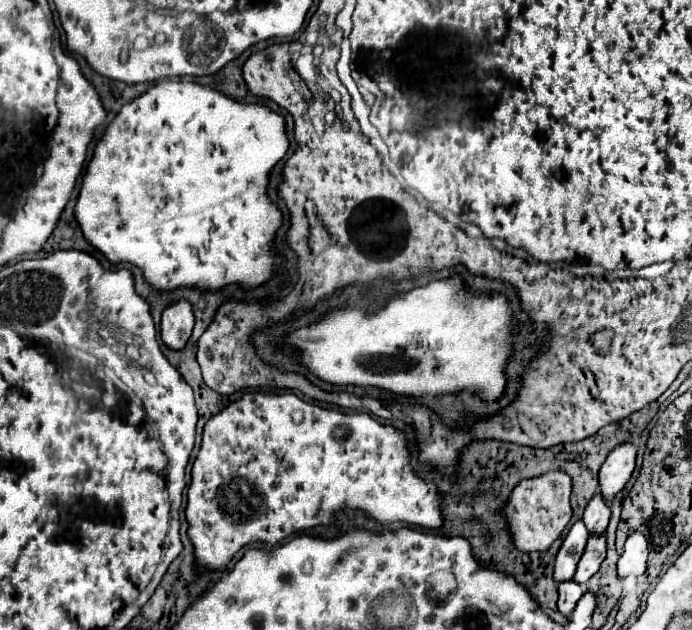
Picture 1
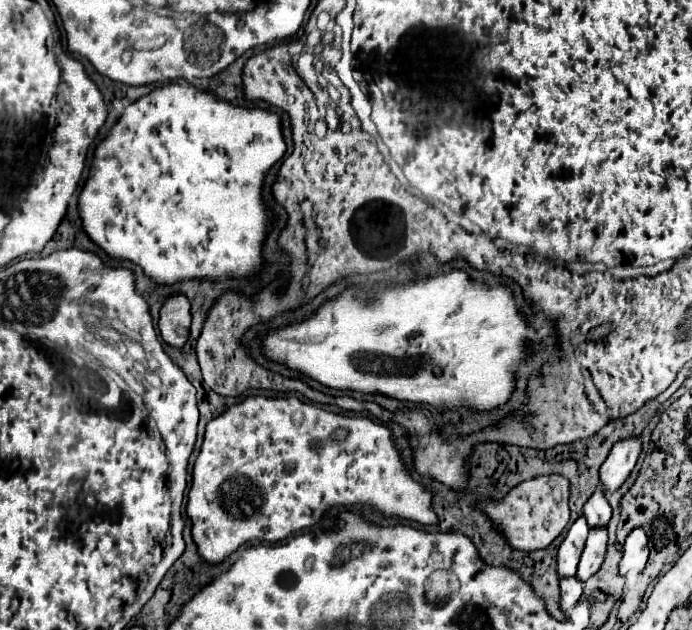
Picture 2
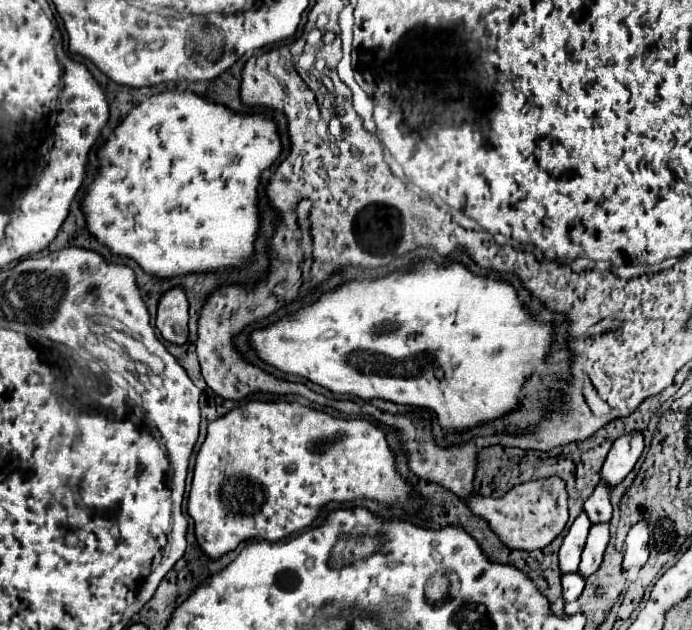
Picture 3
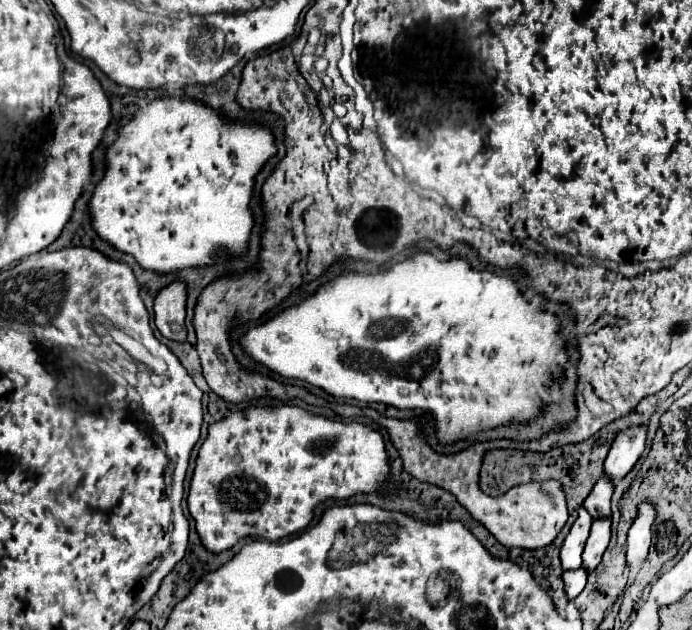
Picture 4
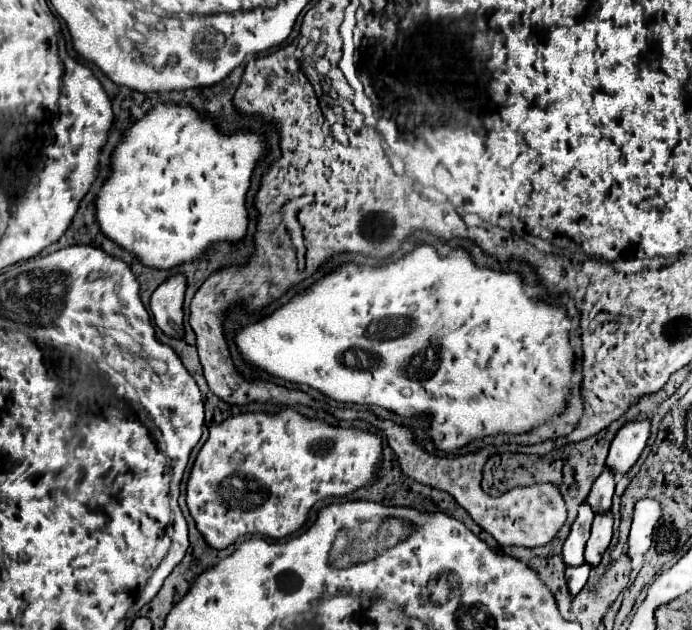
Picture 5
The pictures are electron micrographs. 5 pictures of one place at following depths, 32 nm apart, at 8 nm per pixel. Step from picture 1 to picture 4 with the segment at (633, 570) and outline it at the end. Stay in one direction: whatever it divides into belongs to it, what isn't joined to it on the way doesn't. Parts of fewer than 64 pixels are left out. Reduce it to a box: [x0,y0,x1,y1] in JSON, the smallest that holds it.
[626,502,654,566]

